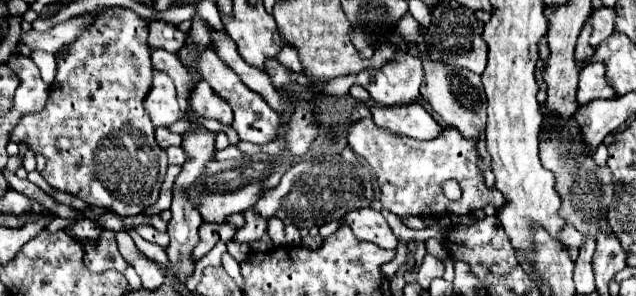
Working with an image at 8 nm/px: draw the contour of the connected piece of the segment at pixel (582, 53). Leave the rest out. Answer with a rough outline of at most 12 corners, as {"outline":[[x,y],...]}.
{"outline":[[586,21],[584,31],[578,37],[576,63],[580,69],[586,65],[586,59],[594,55],[588,45],[592,31]]}

